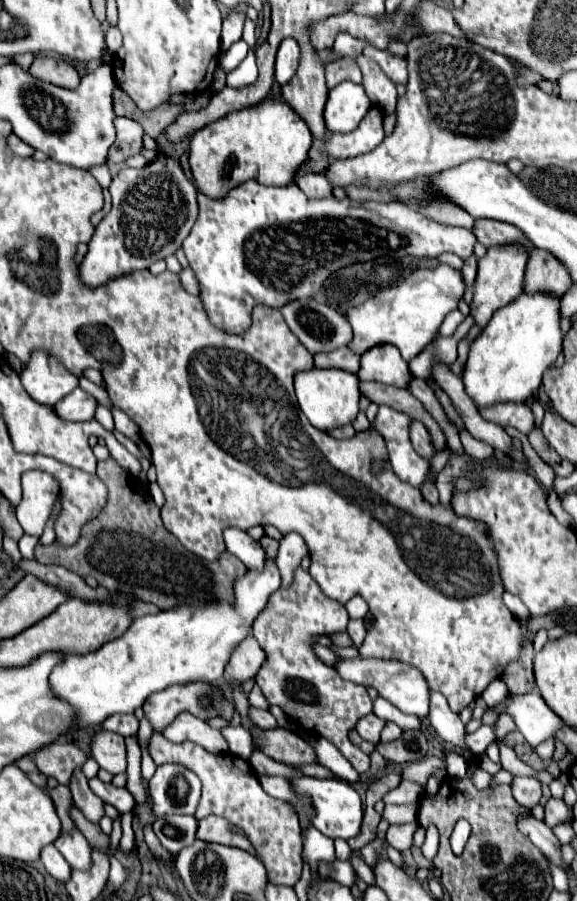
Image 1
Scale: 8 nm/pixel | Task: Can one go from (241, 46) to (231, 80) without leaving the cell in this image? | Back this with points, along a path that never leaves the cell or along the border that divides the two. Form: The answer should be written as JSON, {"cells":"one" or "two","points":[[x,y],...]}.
{"cells":"two","points":[[226,75],[244,61],[251,47]]}

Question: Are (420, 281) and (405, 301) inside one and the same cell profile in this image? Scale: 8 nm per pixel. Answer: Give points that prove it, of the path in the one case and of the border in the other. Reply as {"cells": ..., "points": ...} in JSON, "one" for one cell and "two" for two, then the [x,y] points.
{"cells":"one","points":[[417,292]]}

